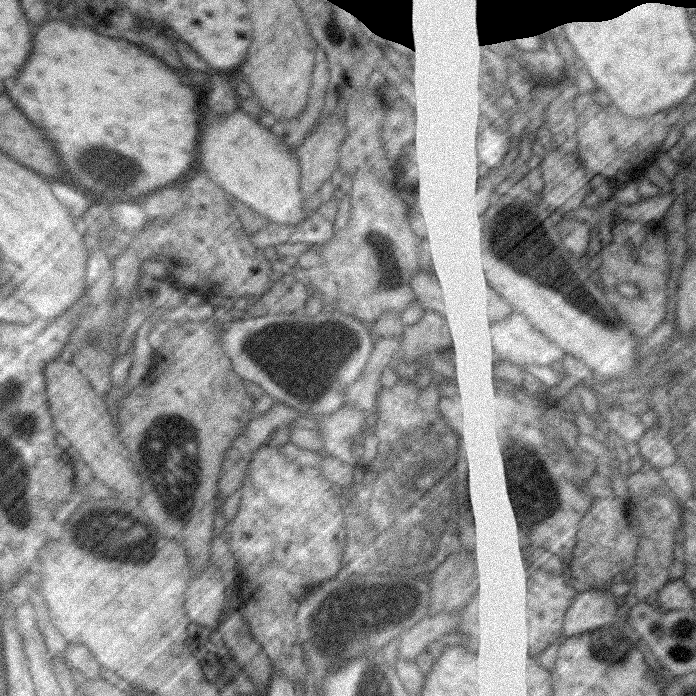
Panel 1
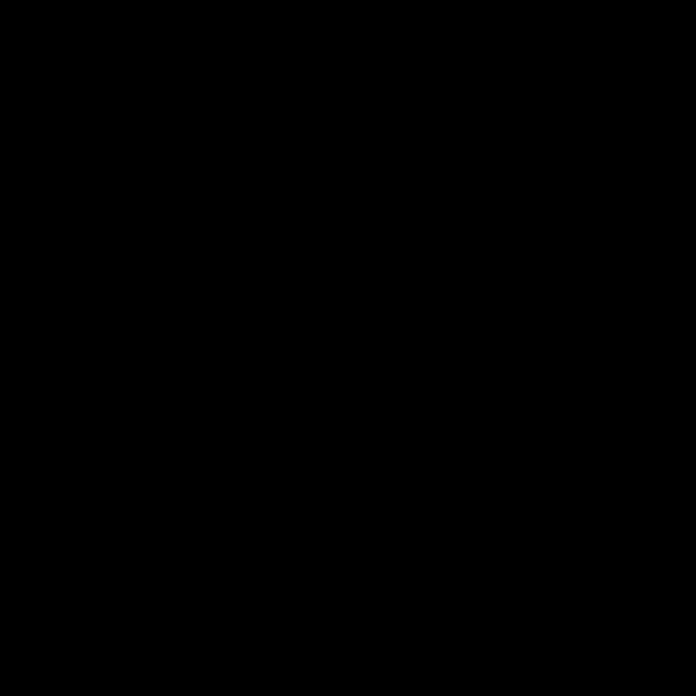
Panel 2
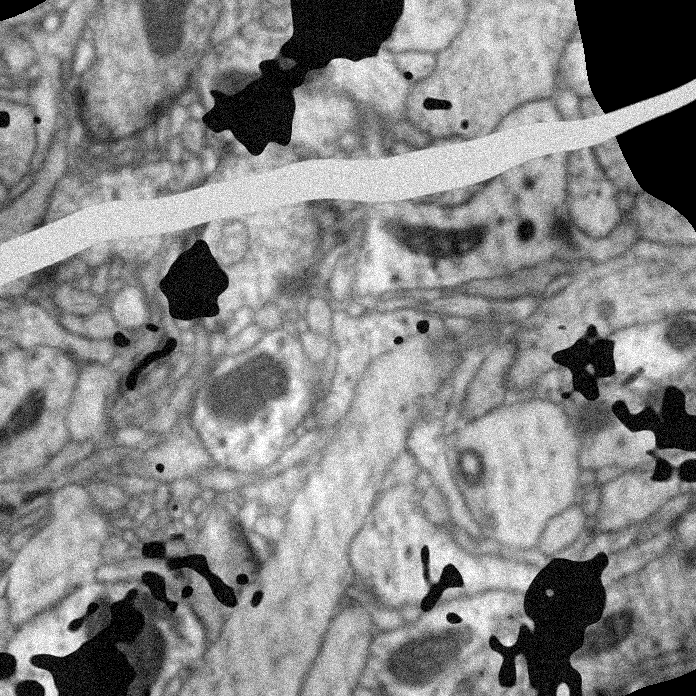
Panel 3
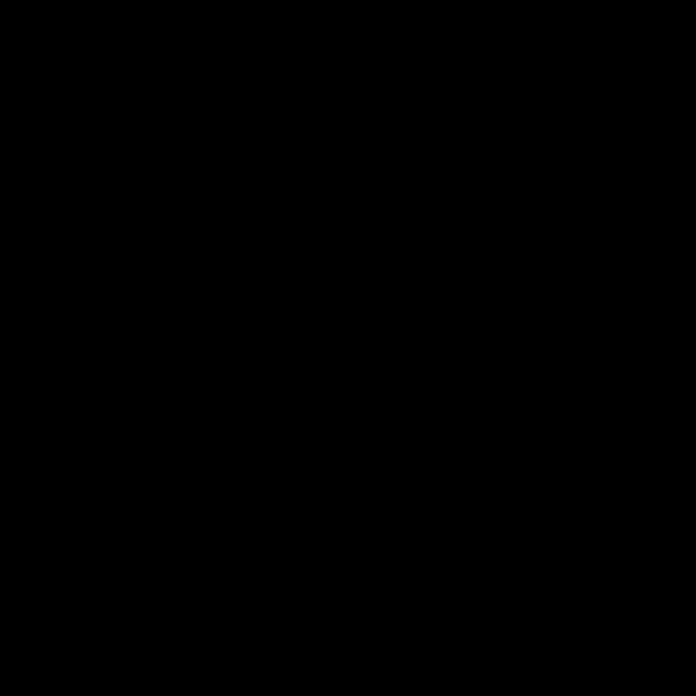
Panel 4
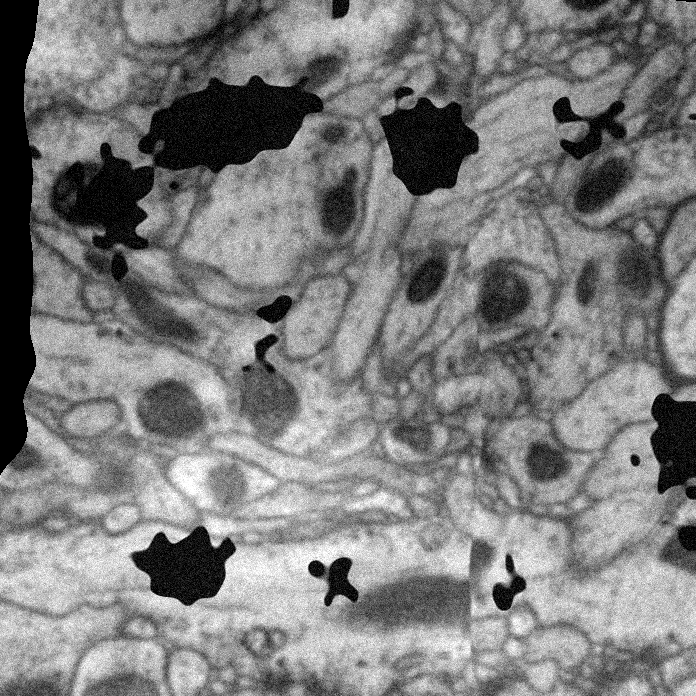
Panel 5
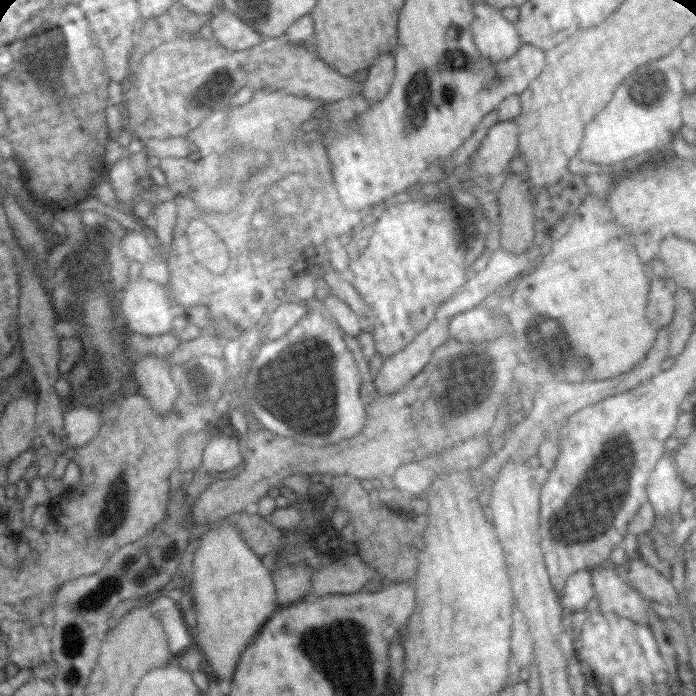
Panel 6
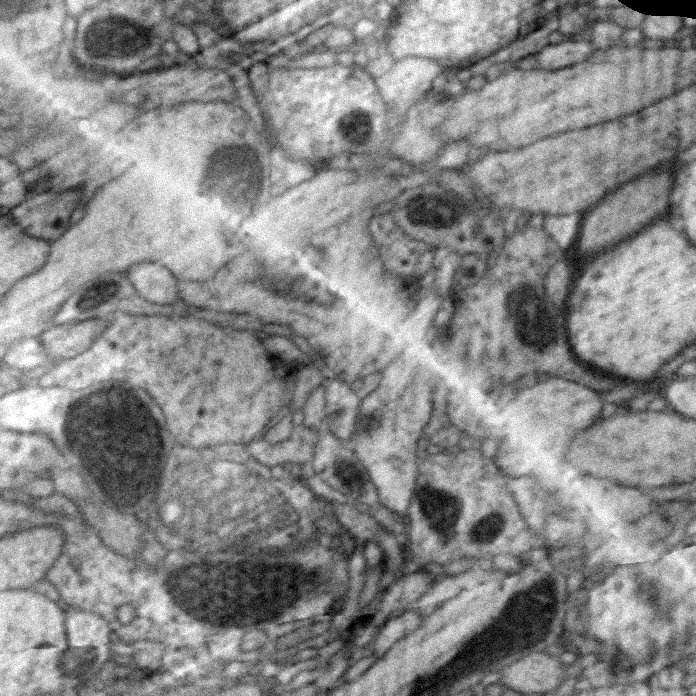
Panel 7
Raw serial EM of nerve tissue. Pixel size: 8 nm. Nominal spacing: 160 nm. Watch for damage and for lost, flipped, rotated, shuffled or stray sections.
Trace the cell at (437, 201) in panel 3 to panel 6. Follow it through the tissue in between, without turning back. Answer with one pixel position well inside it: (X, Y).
(380, 77)

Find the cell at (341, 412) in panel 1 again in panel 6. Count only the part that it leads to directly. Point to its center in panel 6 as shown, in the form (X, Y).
(281, 318)

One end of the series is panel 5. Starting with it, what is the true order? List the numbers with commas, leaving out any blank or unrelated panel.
5, 7, 1, 6, 3

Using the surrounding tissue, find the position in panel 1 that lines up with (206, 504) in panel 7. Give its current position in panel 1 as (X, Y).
(404, 525)

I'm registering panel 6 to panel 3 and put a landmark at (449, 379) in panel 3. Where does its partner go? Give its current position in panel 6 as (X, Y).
(476, 263)

